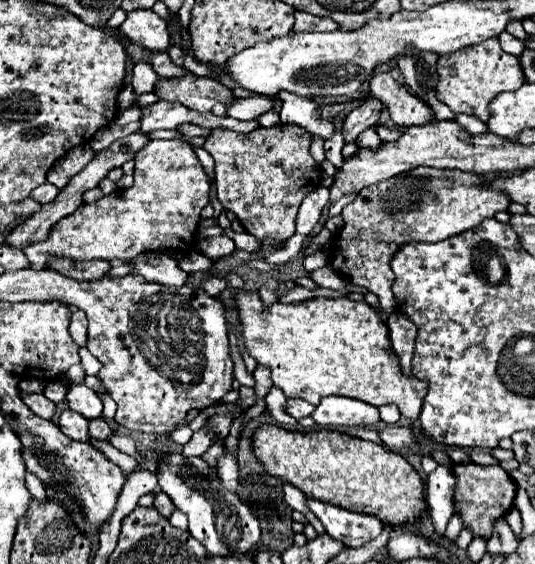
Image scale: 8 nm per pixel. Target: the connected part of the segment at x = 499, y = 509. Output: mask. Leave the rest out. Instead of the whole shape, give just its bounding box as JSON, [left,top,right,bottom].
[451,462,517,540]

